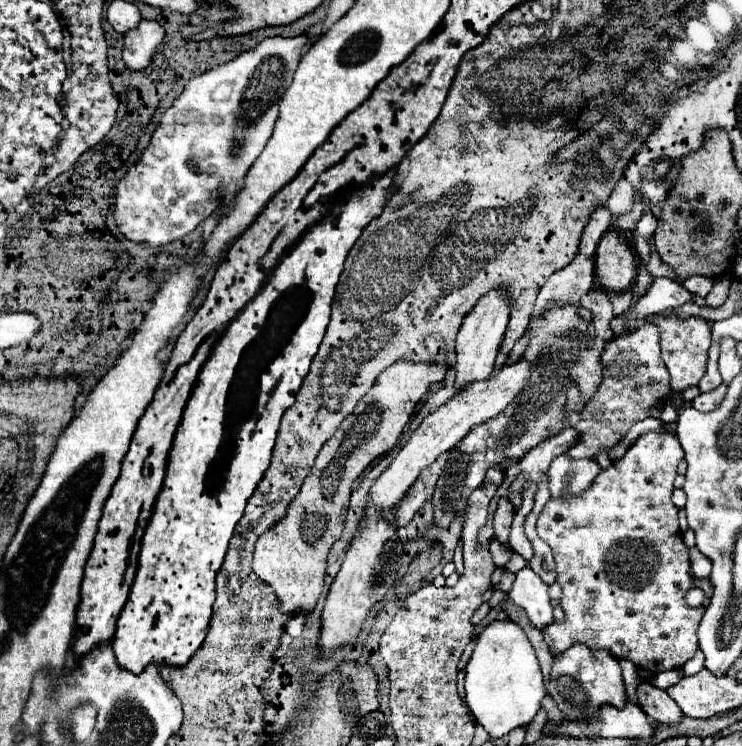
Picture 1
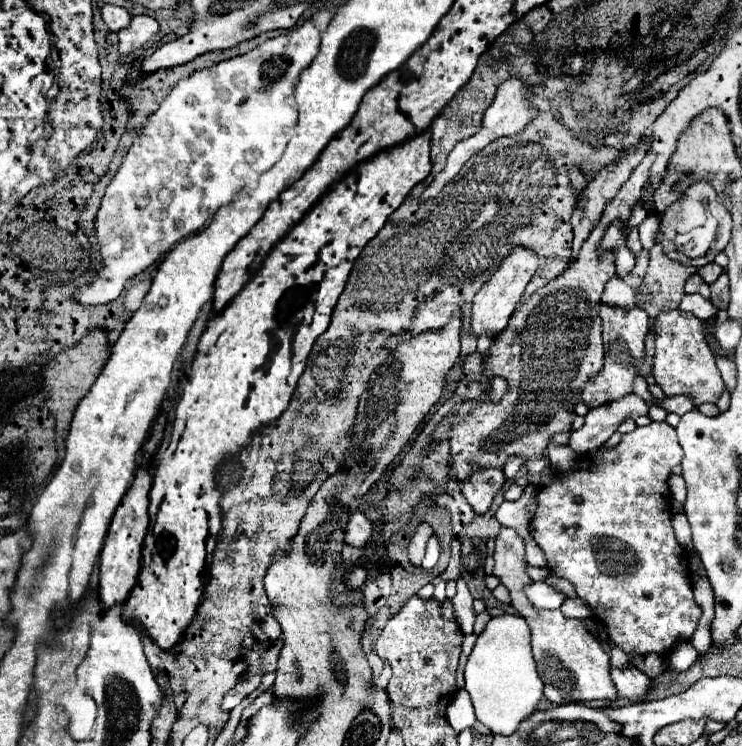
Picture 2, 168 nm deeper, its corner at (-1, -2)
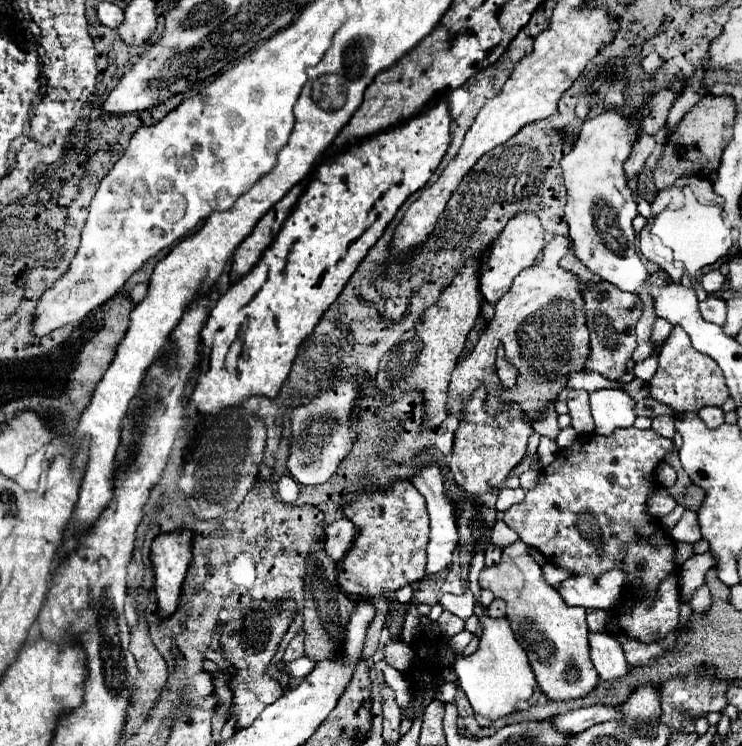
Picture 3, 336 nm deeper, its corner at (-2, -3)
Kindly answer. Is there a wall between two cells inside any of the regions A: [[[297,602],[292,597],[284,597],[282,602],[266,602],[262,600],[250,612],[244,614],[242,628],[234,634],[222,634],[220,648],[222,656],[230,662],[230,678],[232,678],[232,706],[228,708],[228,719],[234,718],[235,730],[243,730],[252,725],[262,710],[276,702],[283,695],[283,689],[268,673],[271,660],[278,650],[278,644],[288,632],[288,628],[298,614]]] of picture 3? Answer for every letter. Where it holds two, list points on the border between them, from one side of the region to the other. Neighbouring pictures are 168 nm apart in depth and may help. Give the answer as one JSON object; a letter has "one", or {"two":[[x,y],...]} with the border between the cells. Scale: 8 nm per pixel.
{"A":"one"}

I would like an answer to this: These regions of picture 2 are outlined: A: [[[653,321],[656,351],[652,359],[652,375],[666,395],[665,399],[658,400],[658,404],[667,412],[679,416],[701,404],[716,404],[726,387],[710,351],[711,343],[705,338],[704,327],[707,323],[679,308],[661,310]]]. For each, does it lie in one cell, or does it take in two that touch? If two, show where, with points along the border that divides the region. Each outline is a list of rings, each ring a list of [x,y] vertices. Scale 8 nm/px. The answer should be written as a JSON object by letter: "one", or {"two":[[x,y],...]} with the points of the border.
{"A":{"two":[[666,397],[684,394],[696,405]]}}

